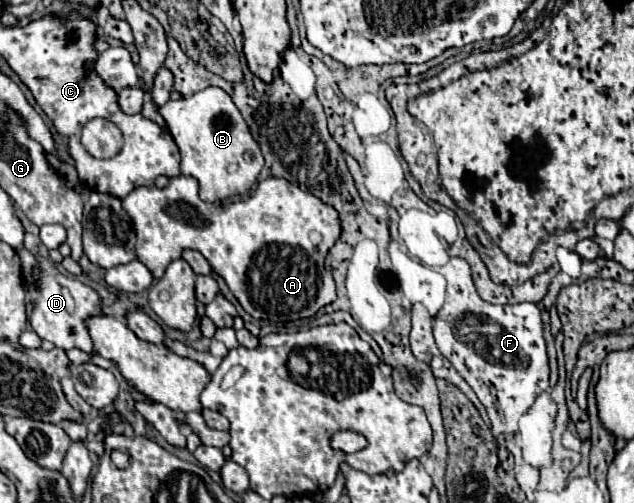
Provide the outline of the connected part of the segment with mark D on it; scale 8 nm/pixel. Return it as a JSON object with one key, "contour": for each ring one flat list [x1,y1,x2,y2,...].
{"contour":[[38,257,38,263,40,263,40,275,38,275,40,289,36,291,30,285,30,291,28,291,28,295,34,303,34,311,30,315,30,323,32,323,34,331,38,333,40,339,48,339,64,351,68,351,72,347,78,347,86,353,94,353,92,339,88,335,84,319,88,319,90,315,104,315,100,311,96,291,92,291,88,285,80,283,78,279,68,279,68,277,60,275,50,259]]}

